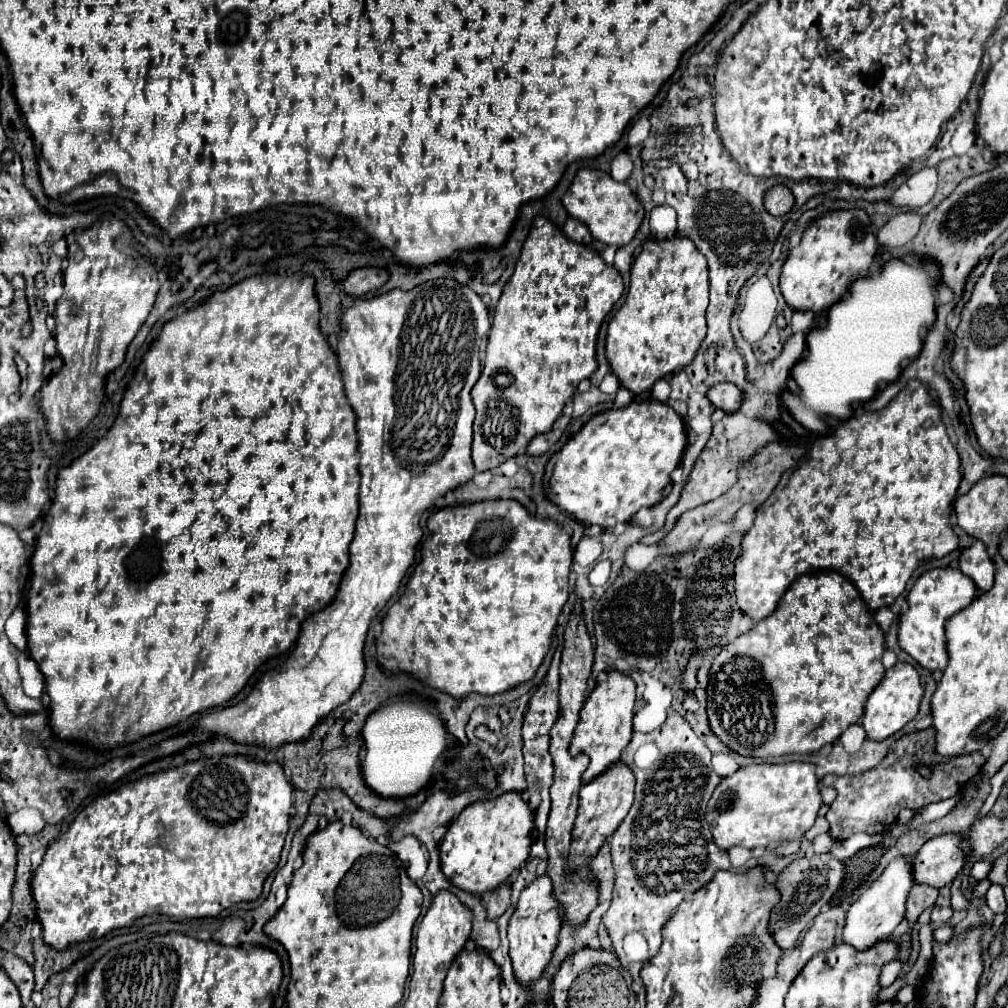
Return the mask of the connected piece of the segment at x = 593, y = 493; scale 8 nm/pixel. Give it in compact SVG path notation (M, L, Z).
M633 400L625 408L613 408L593 416L557 454L553 454L553 474L545 498L559 510L573 516L585 526L601 526L603 530L615 528L619 522L629 522L641 508L651 508L661 500L661 492L671 484L671 472L679 466L685 450L687 436L683 418L669 406L657 400Z

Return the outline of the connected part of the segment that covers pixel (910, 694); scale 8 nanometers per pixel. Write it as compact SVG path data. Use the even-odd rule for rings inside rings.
M897 662L893 668L889 668L883 676L883 680L877 684L873 694L869 696L865 704L865 714L861 726L867 732L869 740L885 740L893 734L897 734L907 722L911 722L919 712L919 702L923 698L923 686L919 680L917 670L911 664Z

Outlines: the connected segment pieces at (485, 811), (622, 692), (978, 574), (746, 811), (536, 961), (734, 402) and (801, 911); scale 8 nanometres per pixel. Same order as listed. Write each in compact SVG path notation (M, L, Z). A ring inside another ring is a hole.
M503 794L501 798L475 802L467 806L447 828L439 844L441 872L445 878L465 892L491 892L499 888L529 858L533 810L523 802L521 794Z
M611 672L605 682L599 682L595 690L591 692L589 700L581 708L581 718L577 722L569 754L579 756L587 754L589 756L589 766L583 772L583 784L589 784L593 778L609 770L613 764L621 760L621 752L631 740L631 722L633 722L633 708L635 708L635 682L621 674L621 672Z
M975 540L967 550L963 550L963 554L959 558L959 570L965 576L969 576L981 592L987 592L993 586L995 564L989 558L983 542Z
M751 764L721 780L707 806L707 822L713 842L721 850L729 850L733 846L753 850L777 842L801 840L803 834L813 826L819 806L821 794L813 764Z
M541 876L531 882L517 902L513 916L509 918L509 956L513 964L513 976L521 986L529 986L531 982L539 980L543 970L553 958L553 950L559 942L561 930L561 916L559 916L559 902L553 896L549 876Z
M715 384L715 386L711 386L709 392L707 392L707 398L715 408L721 408L727 414L735 412L743 402L741 390L733 384Z
M813 854L795 860L789 864L775 880L775 886L781 894L781 900L773 906L769 918L769 934L781 950L789 950L797 944L799 934L809 928L813 918L821 912L821 908L829 902L829 898L837 892L841 884L841 860L831 854Z

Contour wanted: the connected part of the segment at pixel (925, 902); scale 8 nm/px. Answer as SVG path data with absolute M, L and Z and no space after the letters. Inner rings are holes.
M913 886L911 892L909 892L909 896L907 896L907 902L905 902L905 920L909 924L915 924L917 918L919 918L919 914L925 908L929 908L929 906L935 904L937 894L939 892L933 890L933 888L929 888L929 886Z

